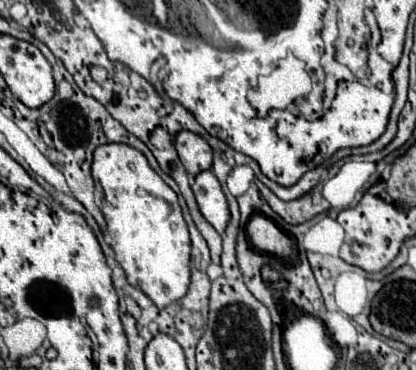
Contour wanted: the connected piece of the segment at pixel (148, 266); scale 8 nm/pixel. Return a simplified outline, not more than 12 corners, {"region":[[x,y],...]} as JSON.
{"region":[[129,144],[93,152],[127,282],[159,308],[189,288],[177,194]]}

